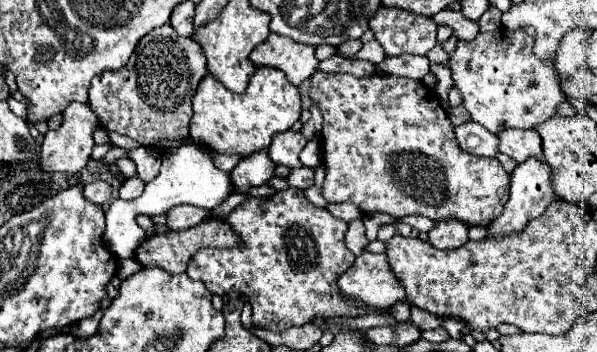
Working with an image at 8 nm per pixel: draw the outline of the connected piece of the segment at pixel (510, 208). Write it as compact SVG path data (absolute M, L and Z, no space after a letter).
M528 159L528 163L520 163L512 173L508 203L504 205L504 211L488 225L486 237L514 235L516 231L522 231L528 225L528 221L540 217L546 211L546 207L552 203L552 199L554 199L550 177L552 177L552 169L550 169L548 163L542 163L538 159Z

